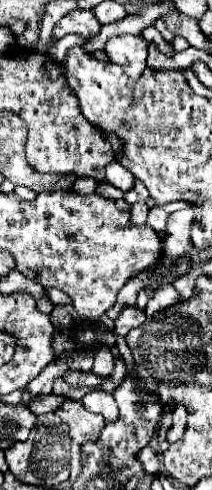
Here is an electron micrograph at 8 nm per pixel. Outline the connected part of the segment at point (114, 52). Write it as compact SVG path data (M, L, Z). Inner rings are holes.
M120 35L112 37L106 43L104 51L110 61L118 63L132 79L138 79L142 75L142 69L146 67L148 41L136 35Z

